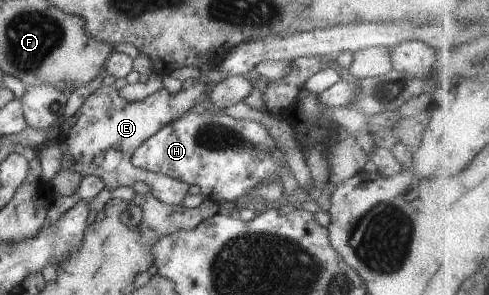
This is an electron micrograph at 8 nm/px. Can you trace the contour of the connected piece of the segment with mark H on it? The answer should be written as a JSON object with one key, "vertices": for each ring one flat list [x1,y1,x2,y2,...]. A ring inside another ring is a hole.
{"vertices":[[211,111,203,114,186,113,178,120,168,123,146,139,132,155,132,164,135,167,170,175,173,179,189,185,199,185,205,199,213,200,218,204,224,201,235,202,264,181,279,178,275,173,279,163,287,164,284,154,277,148,275,141,262,124,227,115,215,115]]}

